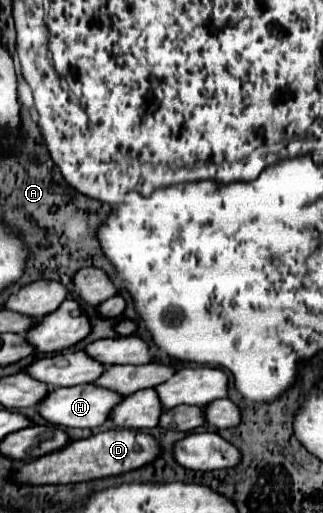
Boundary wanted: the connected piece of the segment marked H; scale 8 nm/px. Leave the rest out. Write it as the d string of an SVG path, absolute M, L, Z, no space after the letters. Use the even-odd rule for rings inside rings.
M80 384L80 386L70 386L70 388L54 388L38 406L40 414L44 420L62 426L62 428L96 428L108 422L108 414L112 414L114 402L122 400L124 396L100 388L96 384Z

